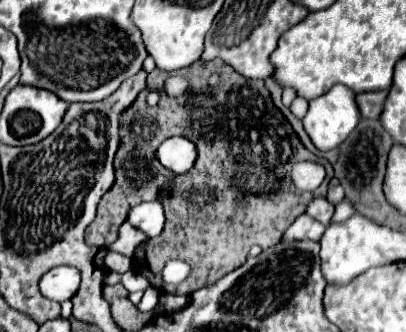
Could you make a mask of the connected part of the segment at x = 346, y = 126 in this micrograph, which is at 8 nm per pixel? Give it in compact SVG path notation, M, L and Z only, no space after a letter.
M344 85L332 87L328 93L310 101L304 127L314 145L322 151L338 147L358 125L360 111L354 93Z

